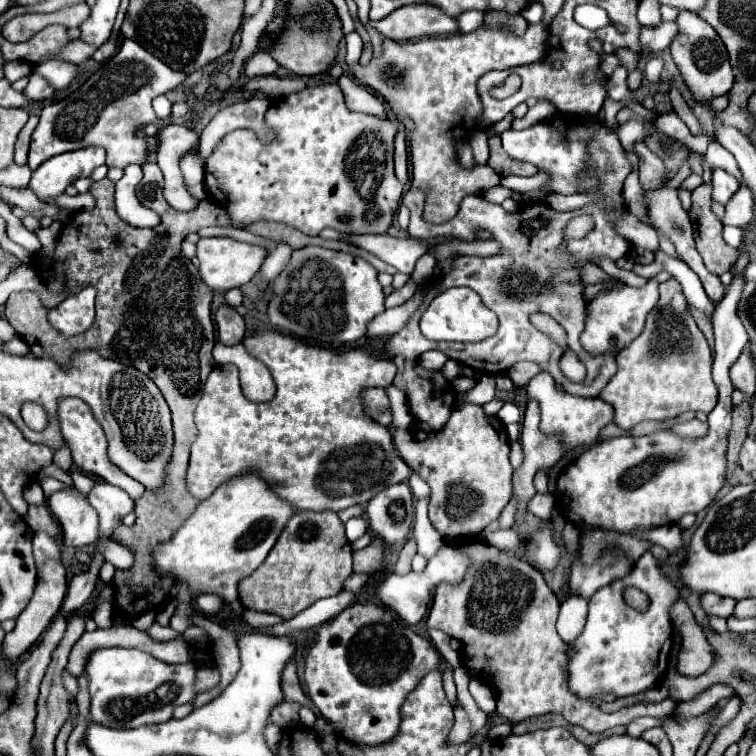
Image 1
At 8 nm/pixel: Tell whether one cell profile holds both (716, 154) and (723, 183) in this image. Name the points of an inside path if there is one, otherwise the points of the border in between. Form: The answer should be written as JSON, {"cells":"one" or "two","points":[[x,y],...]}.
{"cells":"two","points":[[711,183],[712,170],[716,168],[721,168],[722,170],[725,170],[728,174],[734,175],[734,178],[737,178],[737,181],[741,185]]}

